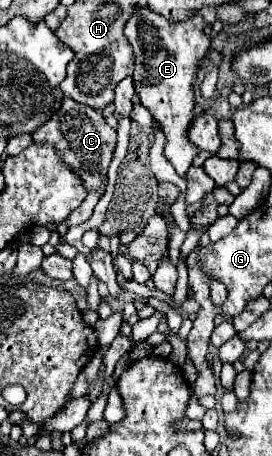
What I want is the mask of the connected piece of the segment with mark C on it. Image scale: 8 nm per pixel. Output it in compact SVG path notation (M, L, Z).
M65 97L61 109L43 127L35 129L31 137L35 143L53 145L57 155L63 157L63 163L67 163L67 167L71 167L71 171L79 175L87 193L97 191L101 185L107 183L107 169L111 163L111 155L117 147L117 131L107 125L105 117L99 111L83 107L81 103Z

